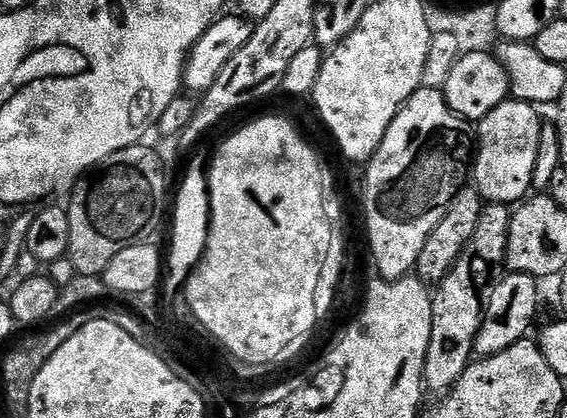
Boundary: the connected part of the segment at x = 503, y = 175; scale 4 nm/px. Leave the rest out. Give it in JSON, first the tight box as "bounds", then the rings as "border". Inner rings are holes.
{"bounds":[473,98,541,206],"border":[[[508,98],[504,104],[497,106],[493,110],[489,110],[489,114],[485,114],[483,119],[478,121],[477,128],[479,128],[479,136],[477,132],[477,143],[473,148],[473,187],[478,190],[480,196],[483,197],[487,204],[505,204],[508,206],[515,206],[532,191],[533,181],[535,179],[535,163],[537,162],[537,154],[539,153],[539,130],[541,127],[539,112],[540,109],[534,104],[526,104],[524,100]]]}

